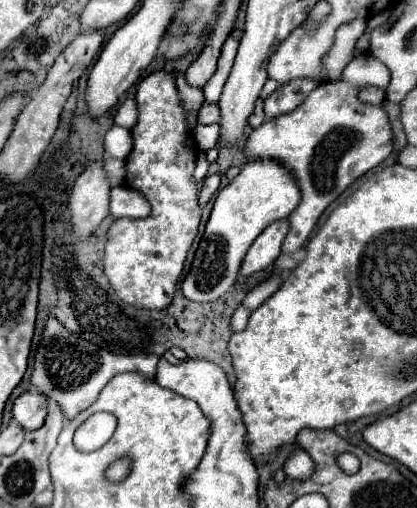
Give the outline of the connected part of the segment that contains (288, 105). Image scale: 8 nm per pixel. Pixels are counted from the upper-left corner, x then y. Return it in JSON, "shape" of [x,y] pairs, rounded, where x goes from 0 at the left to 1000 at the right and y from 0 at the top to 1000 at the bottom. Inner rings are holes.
{"shape":[[[707,156],[688,167],[674,167],[655,187],[635,195],[635,230],[669,230],[703,219],[760,167],[765,163],[746,156]]]}

